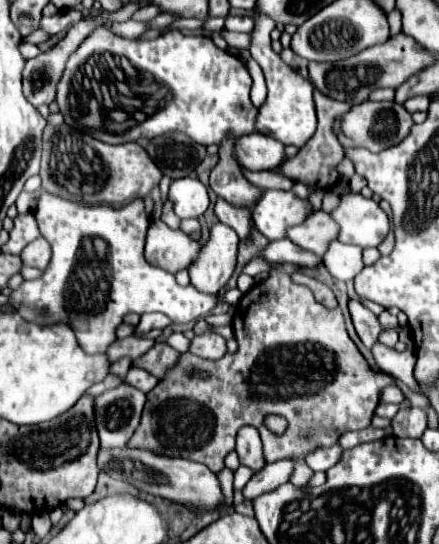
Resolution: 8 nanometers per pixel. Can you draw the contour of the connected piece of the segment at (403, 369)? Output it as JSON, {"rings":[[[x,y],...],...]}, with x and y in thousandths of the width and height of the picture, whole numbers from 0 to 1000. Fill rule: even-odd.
{"rings":[[[859,629],[847,640],[850,654],[854,658],[856,671],[863,671],[868,682],[895,689],[895,693],[909,693],[923,708],[932,708],[941,719],[959,719],[950,711],[950,700],[941,697],[941,675],[945,675],[945,649],[936,642],[918,645],[918,649],[904,649],[900,642],[882,638],[866,629]]]}

